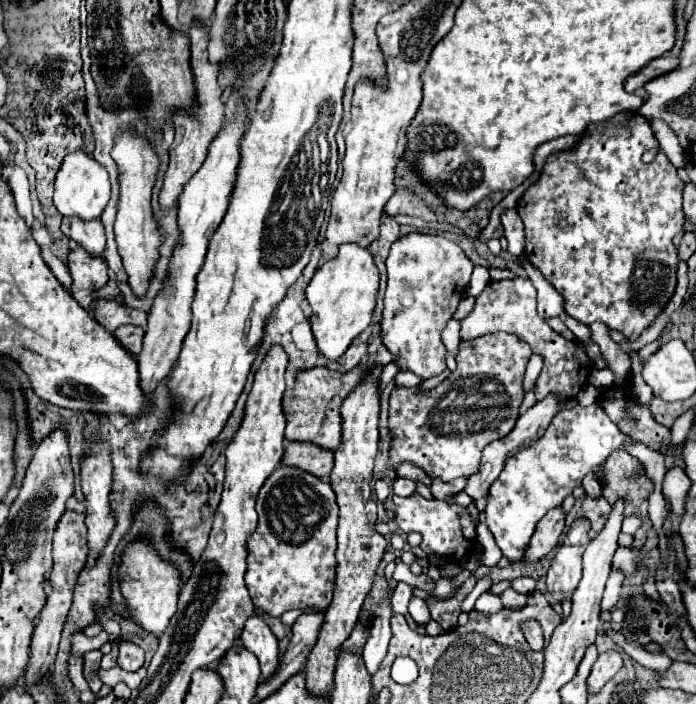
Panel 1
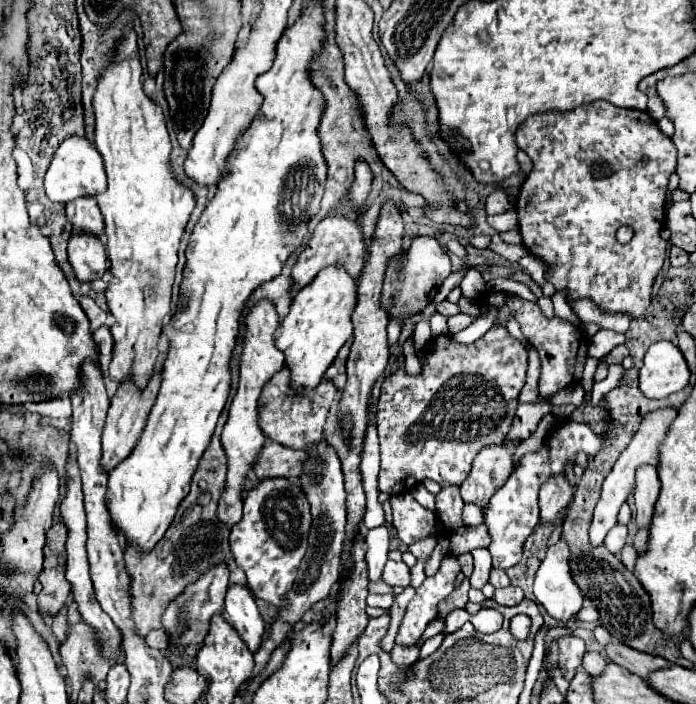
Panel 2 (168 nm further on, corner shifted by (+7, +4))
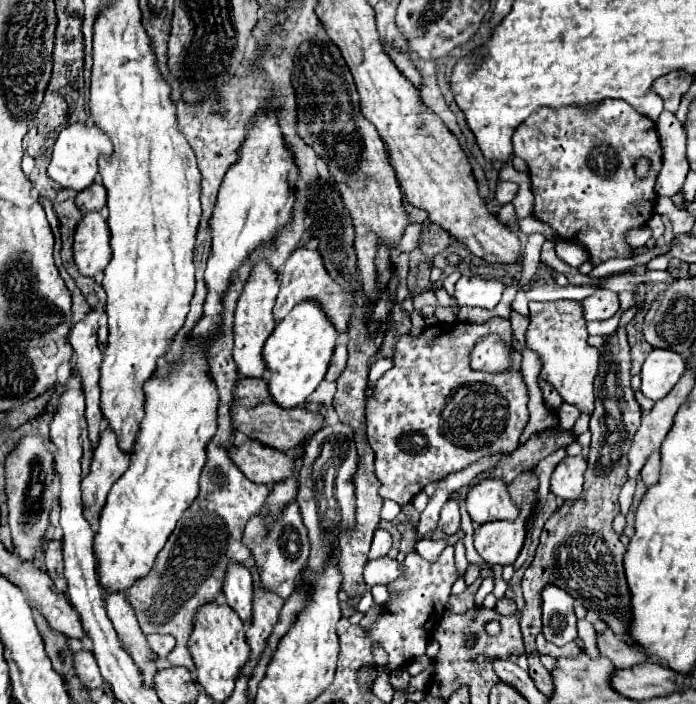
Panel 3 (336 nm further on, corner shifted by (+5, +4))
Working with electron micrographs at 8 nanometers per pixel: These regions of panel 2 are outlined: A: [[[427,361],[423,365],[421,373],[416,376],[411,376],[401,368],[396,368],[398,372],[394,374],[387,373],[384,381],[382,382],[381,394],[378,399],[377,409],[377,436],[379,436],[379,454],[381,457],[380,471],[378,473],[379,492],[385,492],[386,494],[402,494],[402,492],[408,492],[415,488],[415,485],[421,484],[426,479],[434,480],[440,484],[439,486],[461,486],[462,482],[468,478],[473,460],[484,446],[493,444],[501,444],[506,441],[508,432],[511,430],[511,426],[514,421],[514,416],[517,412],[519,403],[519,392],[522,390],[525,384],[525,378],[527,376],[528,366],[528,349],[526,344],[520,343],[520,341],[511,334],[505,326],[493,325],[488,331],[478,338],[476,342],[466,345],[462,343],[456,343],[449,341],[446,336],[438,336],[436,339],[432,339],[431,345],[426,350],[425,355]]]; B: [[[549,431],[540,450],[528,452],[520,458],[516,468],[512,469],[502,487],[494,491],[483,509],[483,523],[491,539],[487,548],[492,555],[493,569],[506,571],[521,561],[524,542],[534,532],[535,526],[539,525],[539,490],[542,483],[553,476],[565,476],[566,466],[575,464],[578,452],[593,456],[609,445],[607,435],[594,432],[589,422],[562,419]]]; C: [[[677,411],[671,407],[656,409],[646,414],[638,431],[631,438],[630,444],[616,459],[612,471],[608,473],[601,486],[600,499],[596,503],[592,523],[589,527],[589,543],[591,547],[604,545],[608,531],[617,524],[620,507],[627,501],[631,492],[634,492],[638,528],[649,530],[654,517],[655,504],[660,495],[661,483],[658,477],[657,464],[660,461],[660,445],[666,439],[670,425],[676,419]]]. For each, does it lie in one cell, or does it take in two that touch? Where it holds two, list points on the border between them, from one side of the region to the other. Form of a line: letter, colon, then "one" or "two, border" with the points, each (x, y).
A: one
B: one
C: two, border (656, 466), (653, 464), (643, 464), (635, 470), (633, 491)

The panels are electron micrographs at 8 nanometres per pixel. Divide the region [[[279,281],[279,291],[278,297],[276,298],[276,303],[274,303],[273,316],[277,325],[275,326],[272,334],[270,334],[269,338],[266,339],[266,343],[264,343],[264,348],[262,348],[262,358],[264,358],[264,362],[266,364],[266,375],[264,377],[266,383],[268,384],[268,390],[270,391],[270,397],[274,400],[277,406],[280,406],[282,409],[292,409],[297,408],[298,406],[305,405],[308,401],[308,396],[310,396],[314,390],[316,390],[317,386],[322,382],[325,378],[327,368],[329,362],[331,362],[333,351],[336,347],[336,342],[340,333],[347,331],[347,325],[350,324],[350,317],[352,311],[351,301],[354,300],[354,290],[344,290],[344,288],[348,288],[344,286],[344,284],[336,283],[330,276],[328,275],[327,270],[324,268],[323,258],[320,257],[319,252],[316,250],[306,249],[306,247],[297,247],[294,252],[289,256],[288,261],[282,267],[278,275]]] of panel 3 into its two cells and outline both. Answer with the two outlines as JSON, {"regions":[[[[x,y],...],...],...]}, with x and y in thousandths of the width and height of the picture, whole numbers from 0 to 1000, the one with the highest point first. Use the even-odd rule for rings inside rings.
{"regions":[[[[427,351],[415,364],[414,371],[405,379],[399,391],[401,413],[397,430],[394,430],[392,449],[398,459],[411,450],[422,435],[432,429],[448,428],[460,435],[470,447],[473,457],[487,472],[497,472],[499,462],[503,460],[506,442],[504,428],[509,426],[509,412],[494,412],[500,409],[494,403],[483,402],[471,391],[466,381],[464,366],[454,355]]],[[[432,429],[398,459],[376,494],[382,517],[379,536],[388,564],[405,581],[438,575],[455,548],[467,537],[473,514],[489,473],[473,457],[470,447],[453,429]]]]}

